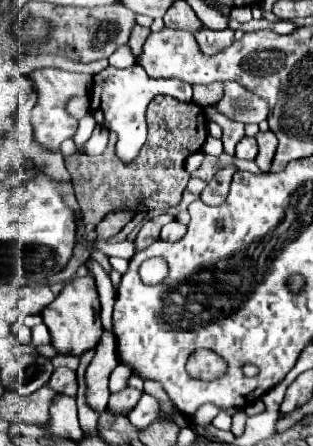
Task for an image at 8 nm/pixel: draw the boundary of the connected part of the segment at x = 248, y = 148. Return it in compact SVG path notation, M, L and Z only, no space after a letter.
M243 138L237 148L235 148L235 156L237 158L245 158L245 160L251 160L257 156L257 142L255 138Z

